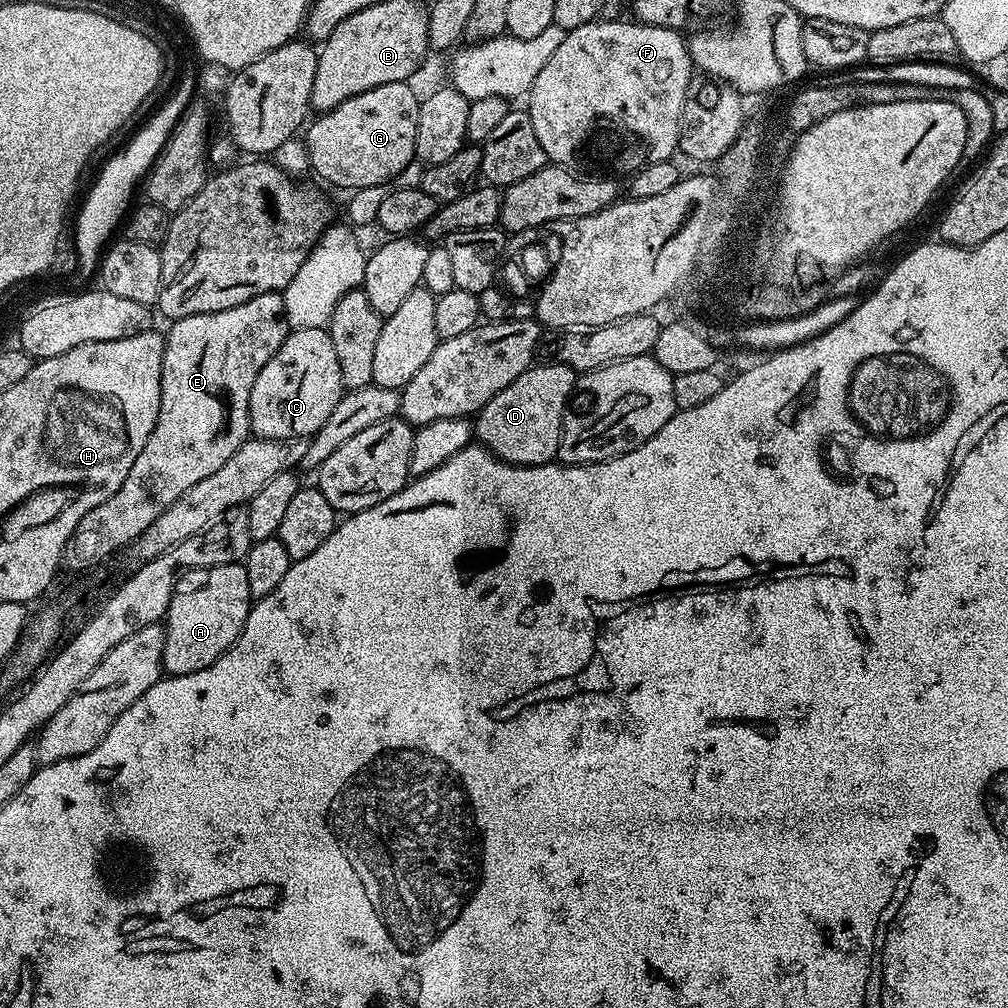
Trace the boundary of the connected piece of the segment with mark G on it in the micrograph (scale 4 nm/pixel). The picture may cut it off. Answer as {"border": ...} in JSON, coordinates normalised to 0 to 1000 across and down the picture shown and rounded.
{"border":[[[404,81],[371,85],[371,89],[363,89],[359,93],[351,93],[351,97],[343,97],[343,101],[331,105],[331,109],[314,114],[314,119],[311,118],[301,132],[300,138],[306,146],[309,170],[313,170],[323,182],[330,183],[333,187],[345,187],[344,188],[392,180],[397,171],[413,159],[416,108],[417,101],[413,99]]]}

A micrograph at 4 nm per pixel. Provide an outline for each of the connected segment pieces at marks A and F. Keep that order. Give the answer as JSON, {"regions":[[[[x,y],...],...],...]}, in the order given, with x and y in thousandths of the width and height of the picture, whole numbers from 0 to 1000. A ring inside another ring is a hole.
{"regions":[[[[241,559],[217,560],[214,563],[206,563],[204,570],[206,572],[195,583],[188,587],[176,586],[167,598],[167,610],[161,616],[162,666],[166,670],[180,671],[204,665],[204,661],[233,639],[250,604],[252,596]]],[[[596,18],[563,33],[522,94],[530,134],[552,165],[567,165],[587,115],[607,115],[627,147],[625,168],[667,159],[675,145],[677,105],[688,82],[683,40],[672,29]]]]}

